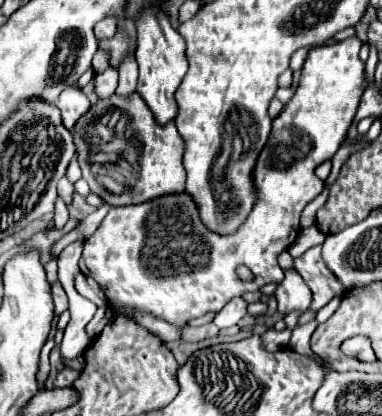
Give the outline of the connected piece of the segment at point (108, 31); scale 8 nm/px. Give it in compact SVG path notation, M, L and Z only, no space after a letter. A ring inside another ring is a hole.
M106 17L106 19L98 21L94 27L96 39L110 39L110 37L114 37L114 33L116 33L116 19L114 17Z

